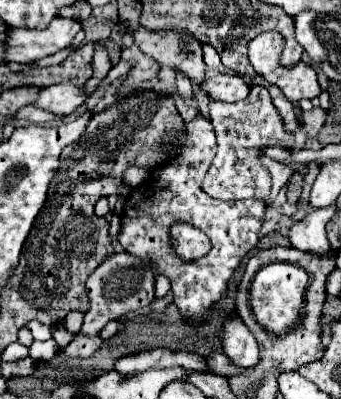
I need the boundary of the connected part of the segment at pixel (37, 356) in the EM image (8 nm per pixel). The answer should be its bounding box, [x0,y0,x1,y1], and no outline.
[30,339,58,361]

